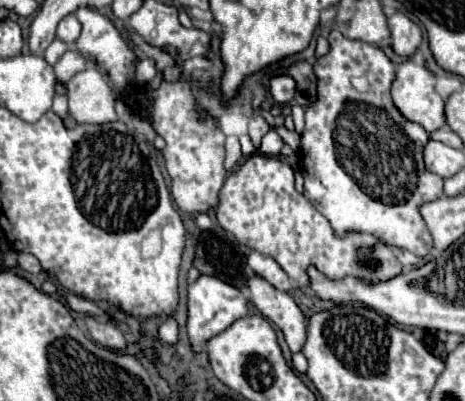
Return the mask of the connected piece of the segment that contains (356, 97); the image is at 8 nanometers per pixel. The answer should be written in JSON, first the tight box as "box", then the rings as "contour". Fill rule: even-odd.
{"box":[301,28,443,256],"contour":[[[337,28],[329,34],[329,54],[315,60],[317,74],[317,102],[305,112],[305,130],[301,134],[301,166],[305,178],[305,198],[331,222],[337,236],[347,232],[373,234],[383,244],[405,248],[417,256],[427,256],[433,248],[431,234],[419,214],[421,204],[443,196],[443,178],[429,174],[423,164],[423,148],[429,134],[423,126],[401,116],[391,100],[391,82],[395,78],[395,64],[373,44],[345,38]],[[365,78],[365,92],[355,88],[355,82]]]}

